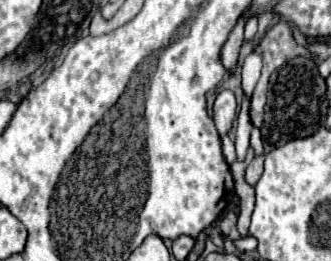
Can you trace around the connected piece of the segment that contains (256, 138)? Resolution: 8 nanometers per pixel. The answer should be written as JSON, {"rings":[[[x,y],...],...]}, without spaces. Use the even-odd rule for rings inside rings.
{"rings":[[[253,126],[250,136],[250,146],[255,150],[255,156],[261,156],[264,153],[264,141],[259,128]]]}

